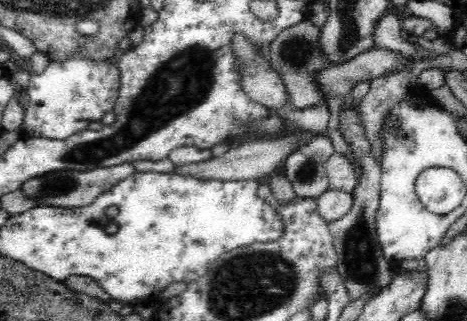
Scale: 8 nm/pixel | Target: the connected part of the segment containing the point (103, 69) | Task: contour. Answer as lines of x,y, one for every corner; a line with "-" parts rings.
73,55
65,60
57,62
53,60
42,73
31,75
28,83
27,95
28,105
24,117
24,137
65,139
70,135
87,129
88,123
101,122
105,113
109,113
115,106
117,95
119,95
119,67
109,61
93,60
88,55

